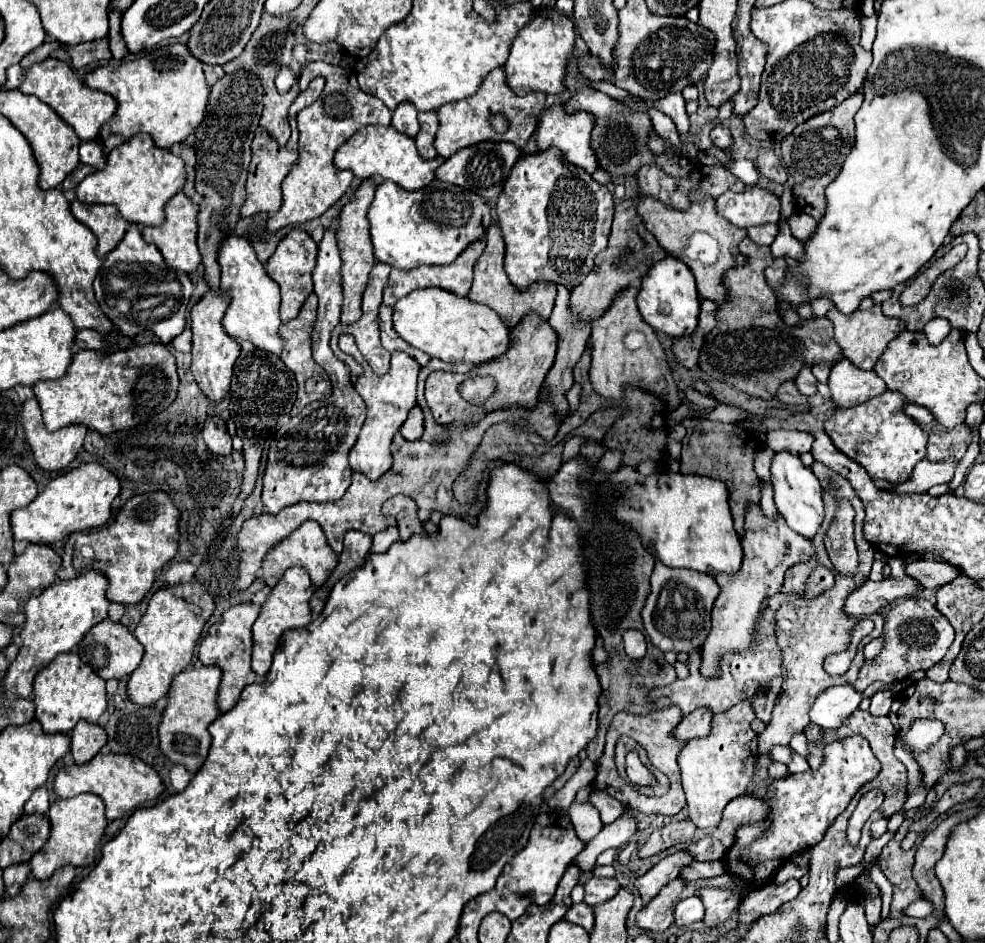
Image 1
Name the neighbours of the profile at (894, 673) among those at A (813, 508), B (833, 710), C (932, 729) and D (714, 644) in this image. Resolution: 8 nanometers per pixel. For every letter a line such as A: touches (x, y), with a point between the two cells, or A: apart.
A: apart
B: touches (856, 690)
C: apart
D: apart

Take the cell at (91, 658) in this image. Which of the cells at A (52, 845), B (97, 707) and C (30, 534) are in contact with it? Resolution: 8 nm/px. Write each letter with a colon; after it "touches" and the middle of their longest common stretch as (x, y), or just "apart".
A: apart
B: touches (89, 666)
C: apart

